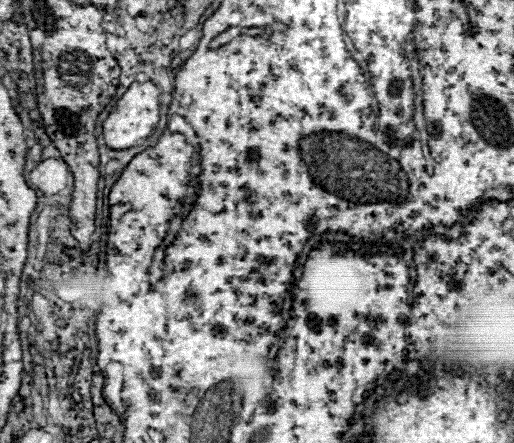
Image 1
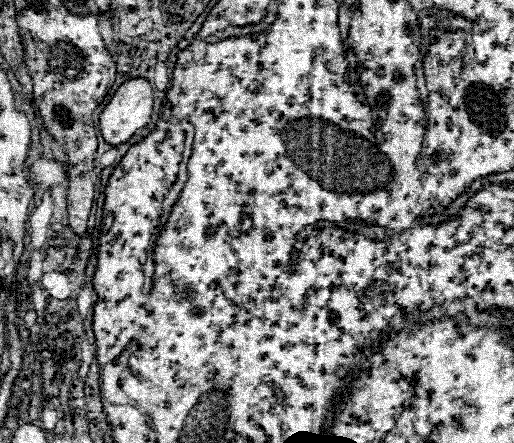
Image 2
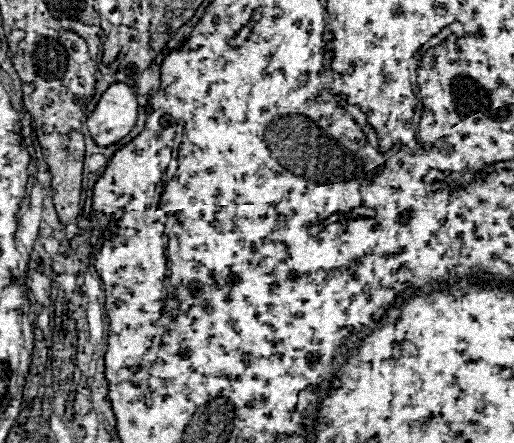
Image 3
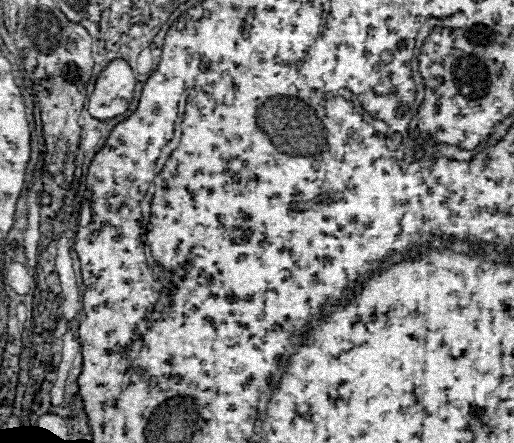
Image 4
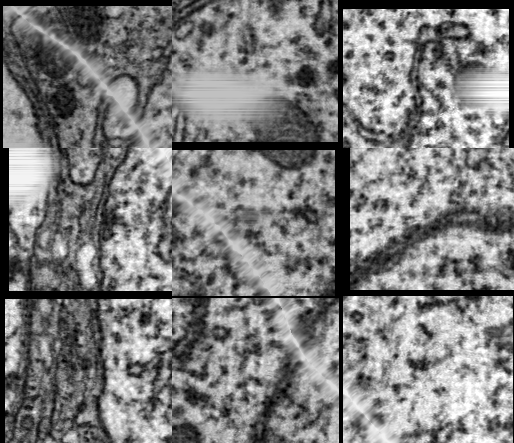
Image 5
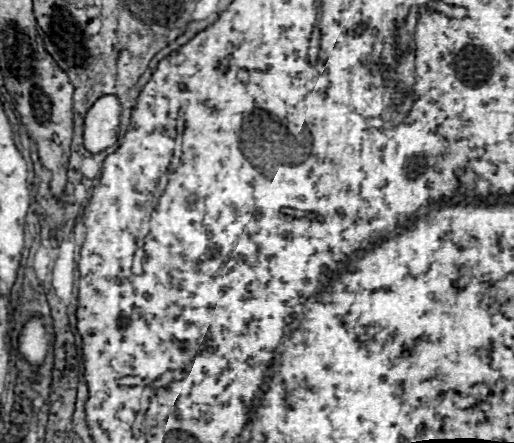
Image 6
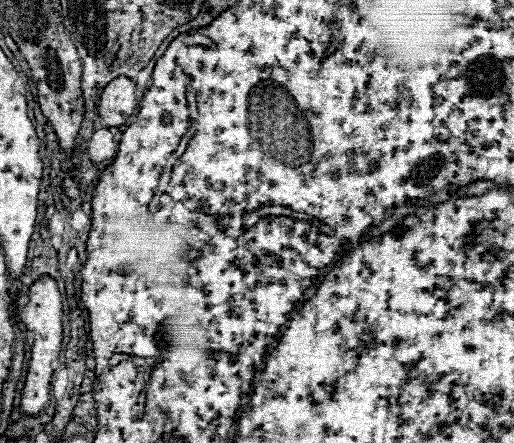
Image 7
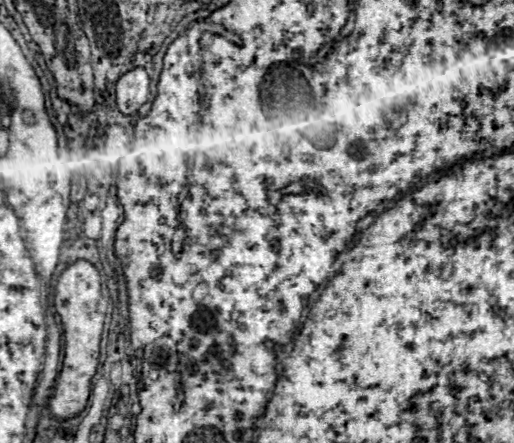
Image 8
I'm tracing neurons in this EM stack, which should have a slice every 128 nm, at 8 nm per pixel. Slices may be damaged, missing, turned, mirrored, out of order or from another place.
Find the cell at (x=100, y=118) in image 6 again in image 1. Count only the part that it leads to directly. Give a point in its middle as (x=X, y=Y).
(x=136, y=115)

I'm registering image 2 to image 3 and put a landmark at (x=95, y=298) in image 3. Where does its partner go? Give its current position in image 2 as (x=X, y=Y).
(x=84, y=301)

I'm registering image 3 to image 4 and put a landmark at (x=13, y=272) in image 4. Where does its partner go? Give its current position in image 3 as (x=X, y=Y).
(x=38, y=288)

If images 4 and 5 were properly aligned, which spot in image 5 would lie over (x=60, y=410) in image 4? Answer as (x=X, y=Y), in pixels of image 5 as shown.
(x=85, y=435)

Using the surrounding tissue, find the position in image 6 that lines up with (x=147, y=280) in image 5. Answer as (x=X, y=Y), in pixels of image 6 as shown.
(x=127, y=302)

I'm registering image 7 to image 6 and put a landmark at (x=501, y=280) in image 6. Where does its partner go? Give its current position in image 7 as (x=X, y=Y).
(x=503, y=291)

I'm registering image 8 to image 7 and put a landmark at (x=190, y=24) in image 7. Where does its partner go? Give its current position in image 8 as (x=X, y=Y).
(x=204, y=12)

